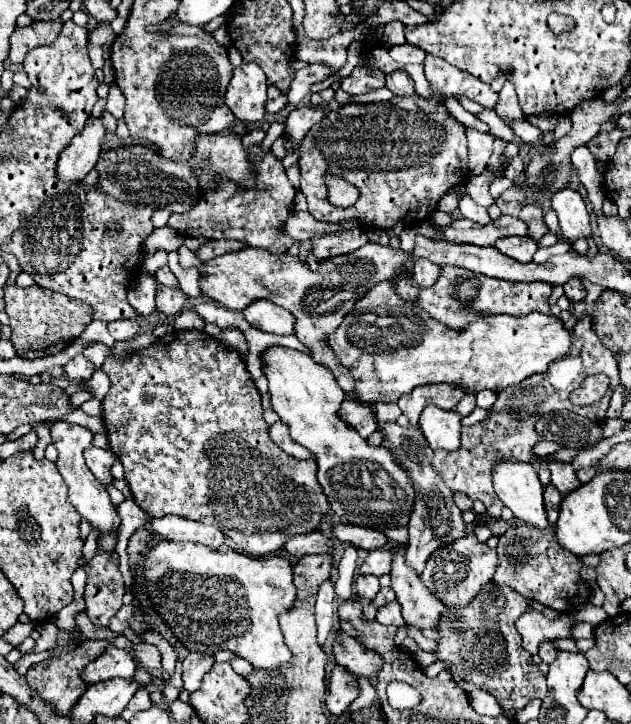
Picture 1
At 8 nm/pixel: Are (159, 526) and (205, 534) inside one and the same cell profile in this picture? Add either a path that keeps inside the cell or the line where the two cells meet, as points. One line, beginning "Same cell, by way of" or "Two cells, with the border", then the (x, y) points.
Same cell, by way of (182, 527)

